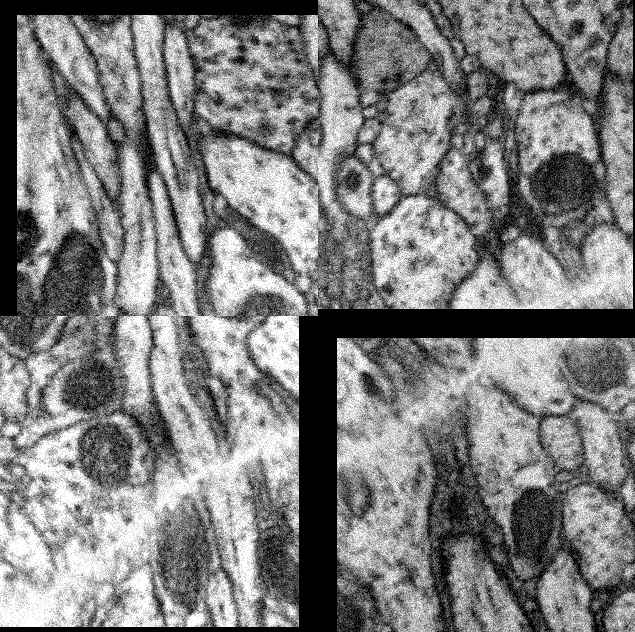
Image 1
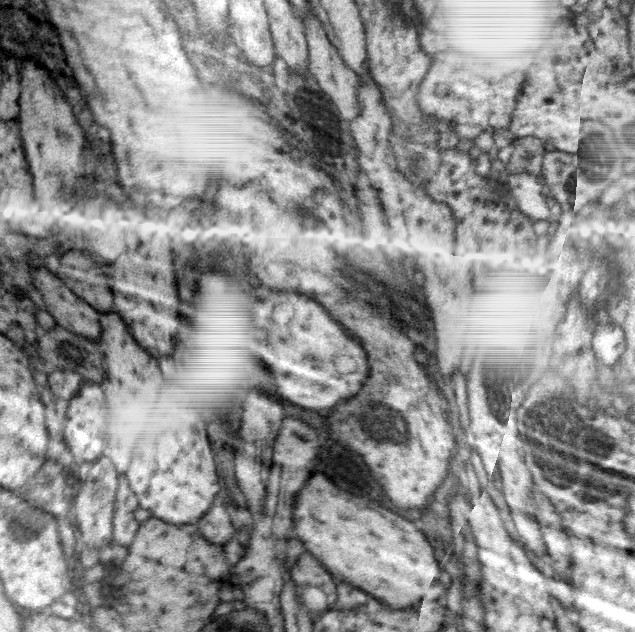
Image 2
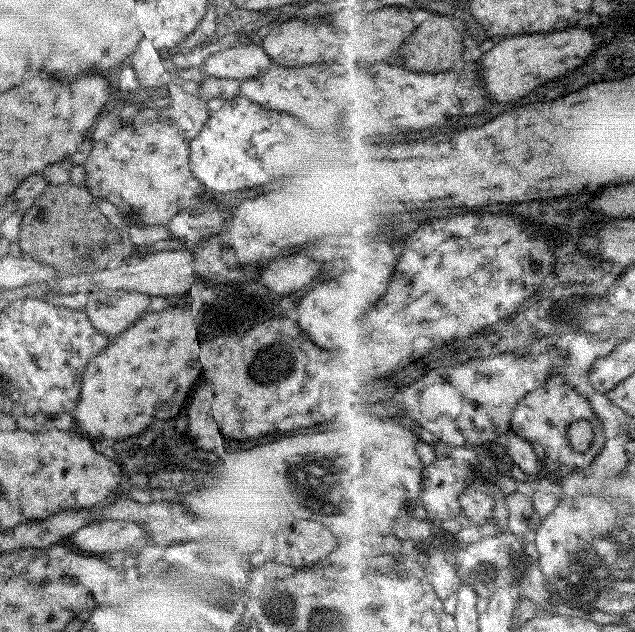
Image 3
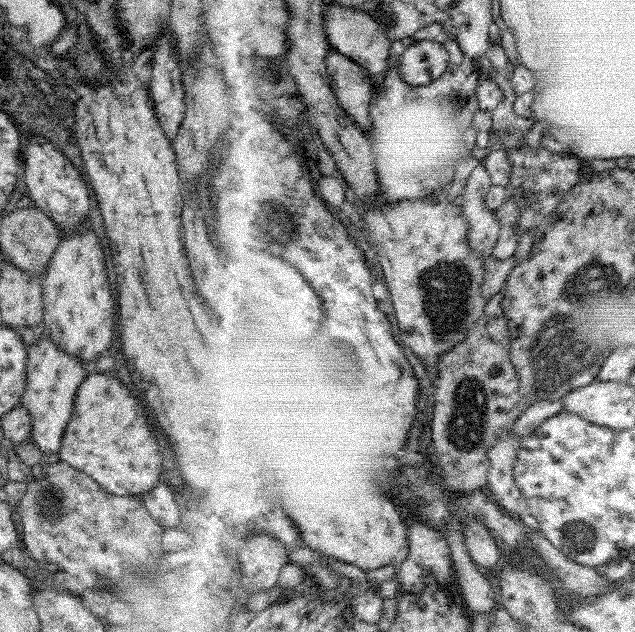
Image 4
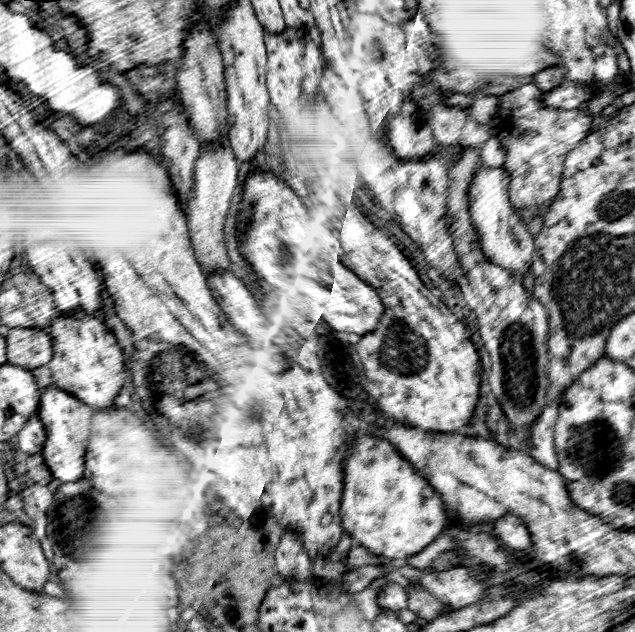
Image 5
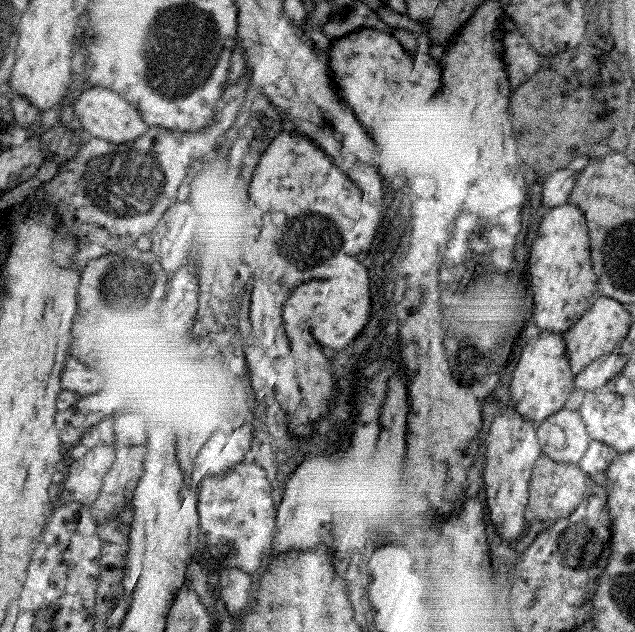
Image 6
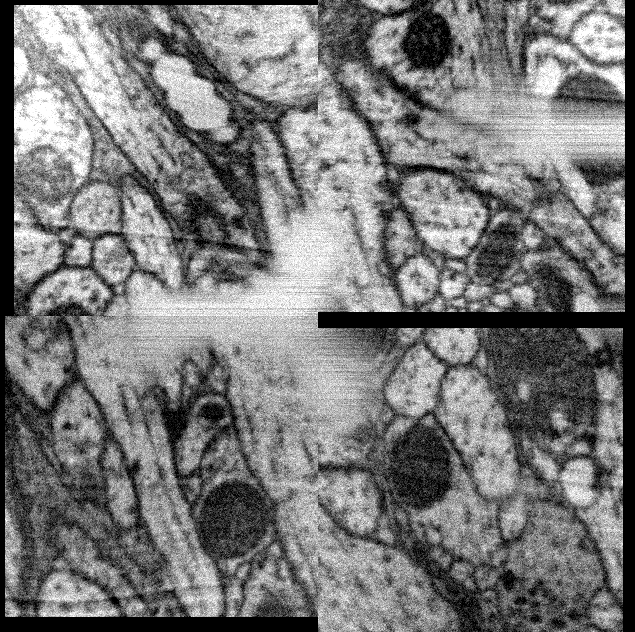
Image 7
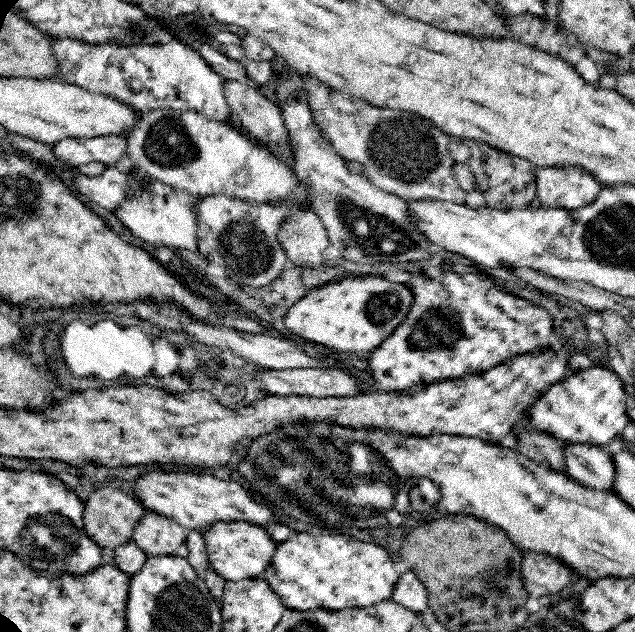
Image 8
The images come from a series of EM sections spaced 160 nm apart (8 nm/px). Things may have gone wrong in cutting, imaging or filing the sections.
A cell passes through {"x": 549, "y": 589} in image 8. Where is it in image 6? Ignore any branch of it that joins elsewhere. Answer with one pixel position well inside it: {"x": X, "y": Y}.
{"x": 521, "y": 60}

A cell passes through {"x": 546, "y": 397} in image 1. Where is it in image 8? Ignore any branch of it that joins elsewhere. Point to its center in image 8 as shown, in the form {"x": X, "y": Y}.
{"x": 251, "y": 612}

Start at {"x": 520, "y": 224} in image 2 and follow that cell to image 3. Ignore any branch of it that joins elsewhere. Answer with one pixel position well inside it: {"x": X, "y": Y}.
{"x": 454, "y": 468}

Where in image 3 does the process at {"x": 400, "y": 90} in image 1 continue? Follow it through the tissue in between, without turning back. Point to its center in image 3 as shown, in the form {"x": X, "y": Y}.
{"x": 143, "y": 170}

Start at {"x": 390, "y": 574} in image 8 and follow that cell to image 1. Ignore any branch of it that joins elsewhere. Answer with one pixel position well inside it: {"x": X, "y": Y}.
{"x": 419, "y": 252}

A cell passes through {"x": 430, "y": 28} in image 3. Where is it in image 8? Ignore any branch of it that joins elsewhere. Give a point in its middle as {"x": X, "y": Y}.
{"x": 111, "y": 514}

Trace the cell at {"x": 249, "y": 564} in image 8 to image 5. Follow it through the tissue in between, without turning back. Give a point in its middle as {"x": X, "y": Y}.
{"x": 86, "y": 364}

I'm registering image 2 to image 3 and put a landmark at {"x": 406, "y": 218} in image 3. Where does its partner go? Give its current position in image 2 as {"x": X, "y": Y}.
{"x": 256, "y": 291}

